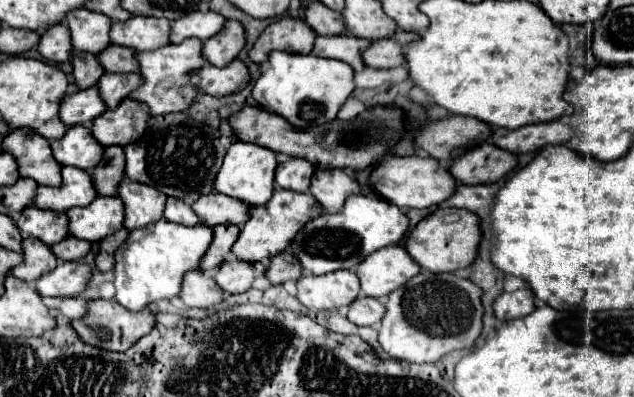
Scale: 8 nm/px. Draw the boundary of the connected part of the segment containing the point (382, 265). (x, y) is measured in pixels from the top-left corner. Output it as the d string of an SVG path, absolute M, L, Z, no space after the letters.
M402 245L382 247L356 267L364 295L376 299L390 295L394 289L402 287L410 277L418 273L418 265L414 265Z

